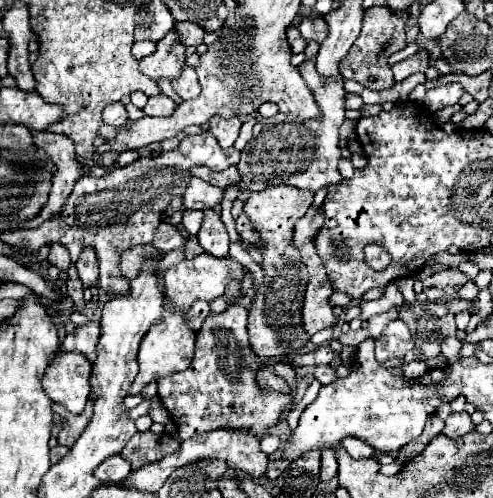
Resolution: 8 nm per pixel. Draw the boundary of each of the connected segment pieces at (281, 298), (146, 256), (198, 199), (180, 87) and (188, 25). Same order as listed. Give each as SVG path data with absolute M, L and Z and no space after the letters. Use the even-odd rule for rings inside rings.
M279 184L251 194L243 208L247 210L251 224L265 242L265 246L261 248L265 282L249 306L249 342L253 352L261 358L273 356L281 360L283 354L301 352L301 348L309 342L307 334L301 328L301 302L309 274L299 258L299 252L291 246L291 238L295 222L307 212L311 202L313 192Z
M151 244L135 246L135 248L127 250L127 252L123 252L119 268L121 268L125 278L137 278L139 270L143 268L143 262L153 262L155 264L157 254L159 254L159 250L155 246L151 246Z
M191 178L185 190L183 206L189 210L205 210L205 208L215 208L217 204L223 202L225 188L217 188L201 178Z
M185 66L181 70L181 76L171 80L171 86L173 90L183 98L183 100L189 100L189 98L197 98L201 88L199 88L199 82L197 82L197 74L195 74L195 68L193 66Z
M177 22L175 30L179 32L179 40L185 46L199 46L199 44L203 44L205 30L195 26L195 22Z

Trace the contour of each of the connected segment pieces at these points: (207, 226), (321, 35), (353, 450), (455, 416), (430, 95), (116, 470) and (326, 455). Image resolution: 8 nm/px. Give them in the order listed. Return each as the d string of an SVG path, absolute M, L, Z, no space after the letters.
M205 210L203 226L197 232L197 238L199 238L199 244L203 246L203 250L207 254L227 256L227 252L229 252L227 228L225 228L225 224L221 222L221 218L213 210Z
M305 16L299 24L299 32L307 42L323 42L329 36L329 26L323 16Z
M345 438L343 440L343 448L353 456L353 458L369 458L372 457L375 450L367 443L357 440L357 438Z
M453 412L445 420L443 434L447 434L449 438L459 438L459 436L471 432L471 430L475 430L475 424L471 420L471 414L467 414L467 412Z
M449 82L445 86L439 86L439 88L433 88L433 90L427 90L427 96L425 96L425 102L423 106L431 112L435 110L441 110L441 108L447 108L447 106L453 106L459 102L463 94L463 88L461 84L457 82Z
M115 454L107 458L107 462L97 466L95 478L99 478L101 482L123 482L123 478L127 478L129 472L131 472L131 464L123 460L119 454Z
M323 450L321 452L321 480L327 482L331 478L337 476L337 458L335 458L335 450Z

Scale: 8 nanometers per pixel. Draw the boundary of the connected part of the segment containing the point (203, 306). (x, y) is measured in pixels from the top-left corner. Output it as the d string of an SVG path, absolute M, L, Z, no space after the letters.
M199 300L199 302L193 302L191 308L183 310L183 316L187 318L187 324L197 332L205 320L205 316L209 314L209 304L205 300Z

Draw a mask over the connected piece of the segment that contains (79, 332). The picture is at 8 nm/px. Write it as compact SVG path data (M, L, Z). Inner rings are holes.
M91 322L89 326L77 326L75 332L65 336L61 346L65 352L81 352L89 362L95 362L99 346L99 324Z

